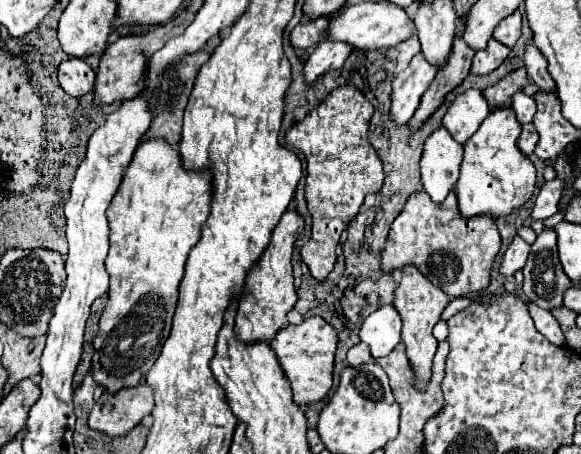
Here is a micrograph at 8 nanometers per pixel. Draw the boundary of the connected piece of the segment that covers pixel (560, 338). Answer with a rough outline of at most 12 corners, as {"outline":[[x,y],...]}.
{"outline":[[526,301],[530,317],[550,343],[565,346],[565,336],[550,311]]}

